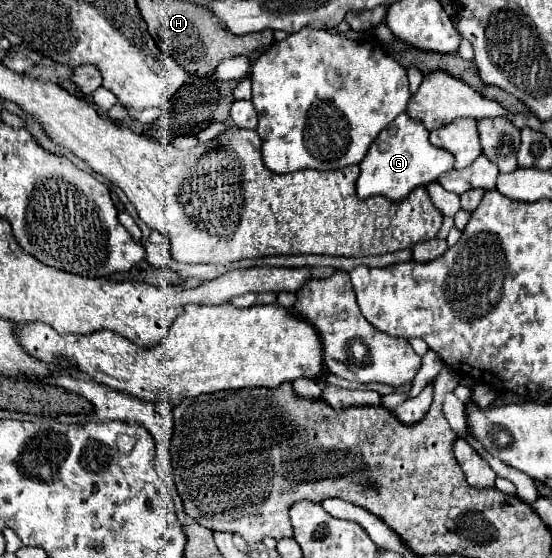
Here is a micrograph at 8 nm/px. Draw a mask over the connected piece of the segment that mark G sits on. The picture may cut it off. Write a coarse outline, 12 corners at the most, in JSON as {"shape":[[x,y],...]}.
{"shape":[[401,113],[359,163],[357,195],[405,199],[453,169]]}

